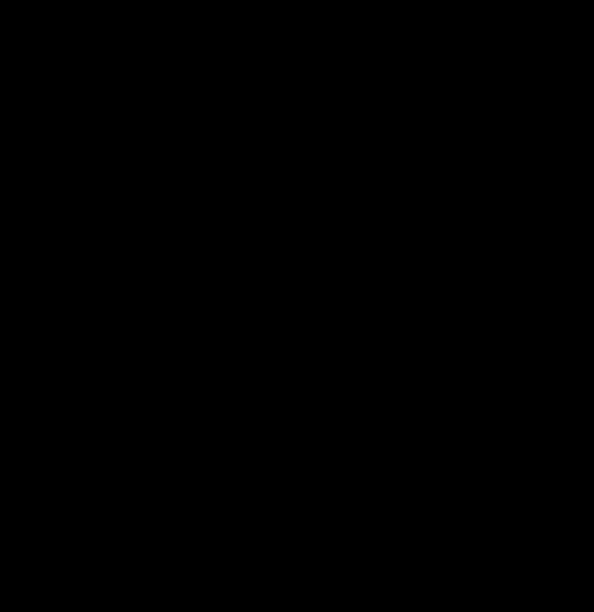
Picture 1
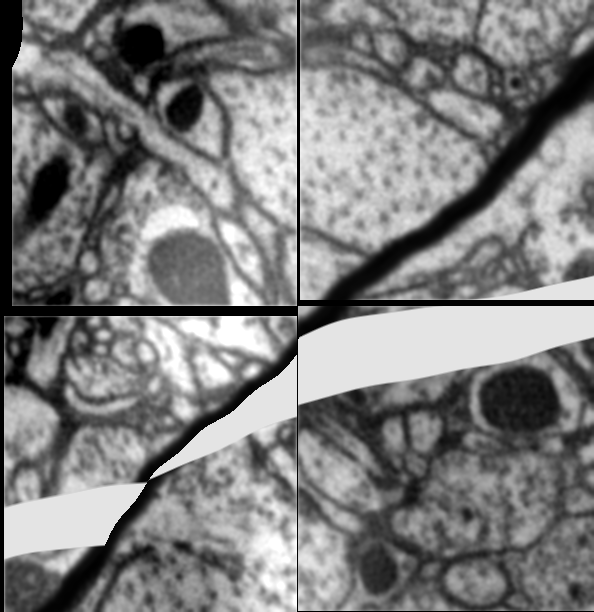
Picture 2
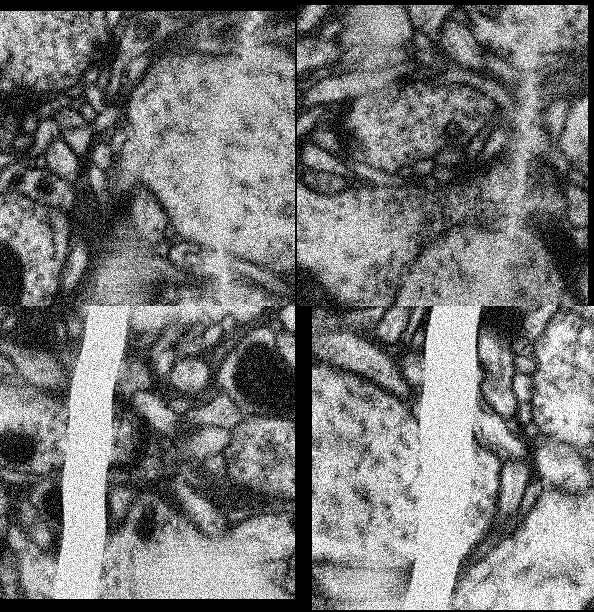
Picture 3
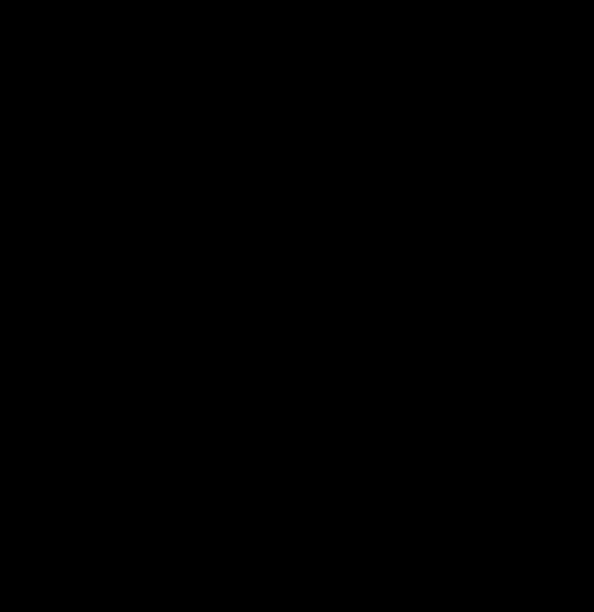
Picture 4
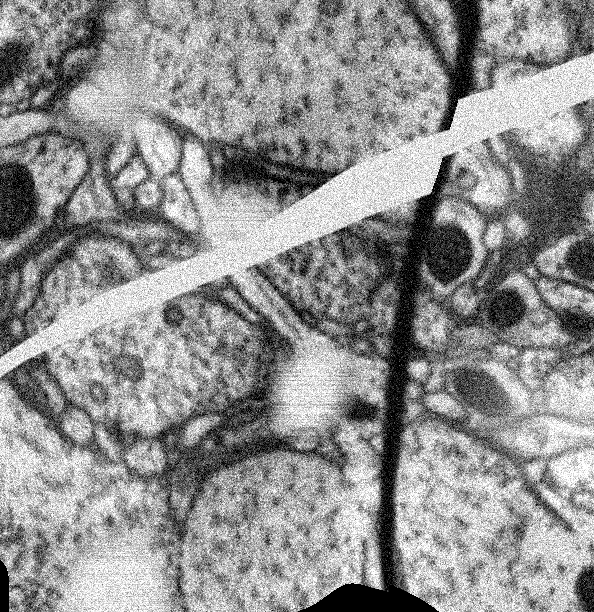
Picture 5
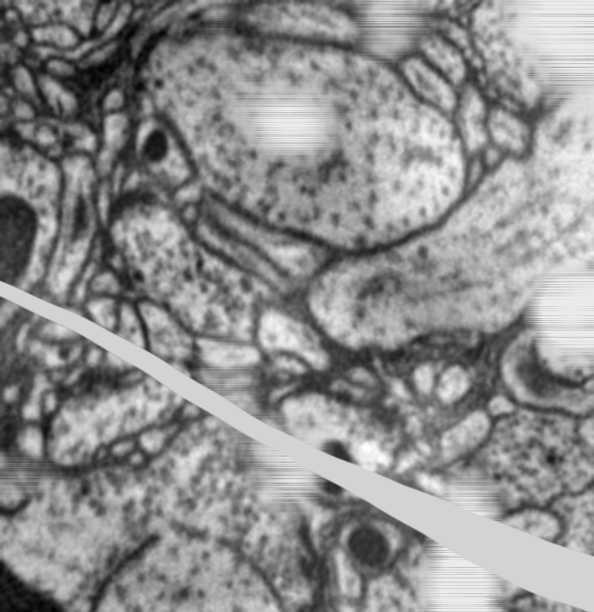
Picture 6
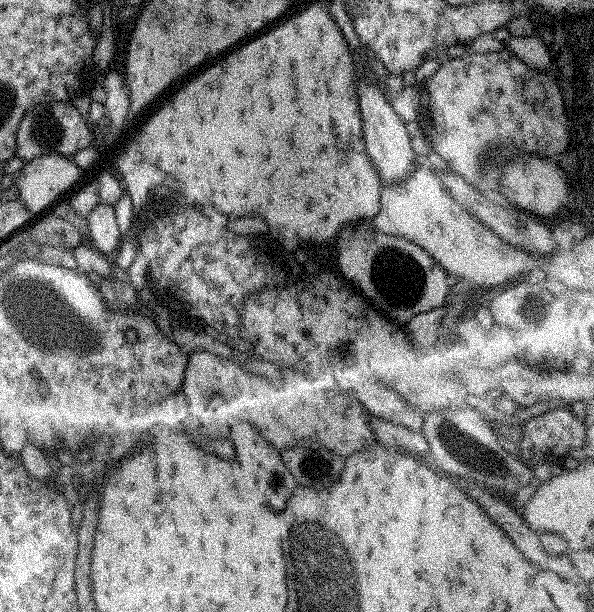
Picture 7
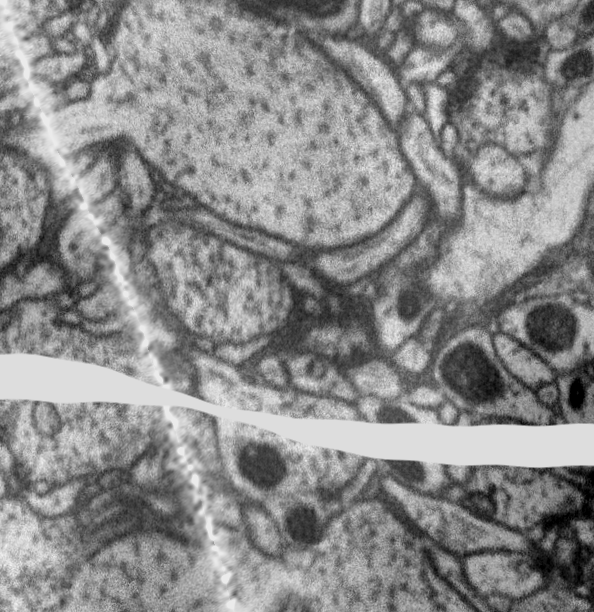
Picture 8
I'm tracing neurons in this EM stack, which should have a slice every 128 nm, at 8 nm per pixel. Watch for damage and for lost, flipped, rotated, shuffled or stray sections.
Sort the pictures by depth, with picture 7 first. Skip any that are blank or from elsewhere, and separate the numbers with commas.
7, 5, 8, 3, 6, 2

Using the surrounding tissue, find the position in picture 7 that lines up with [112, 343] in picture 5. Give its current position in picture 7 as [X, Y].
[32, 359]

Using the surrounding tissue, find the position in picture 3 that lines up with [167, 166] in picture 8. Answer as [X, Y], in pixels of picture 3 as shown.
[185, 229]

